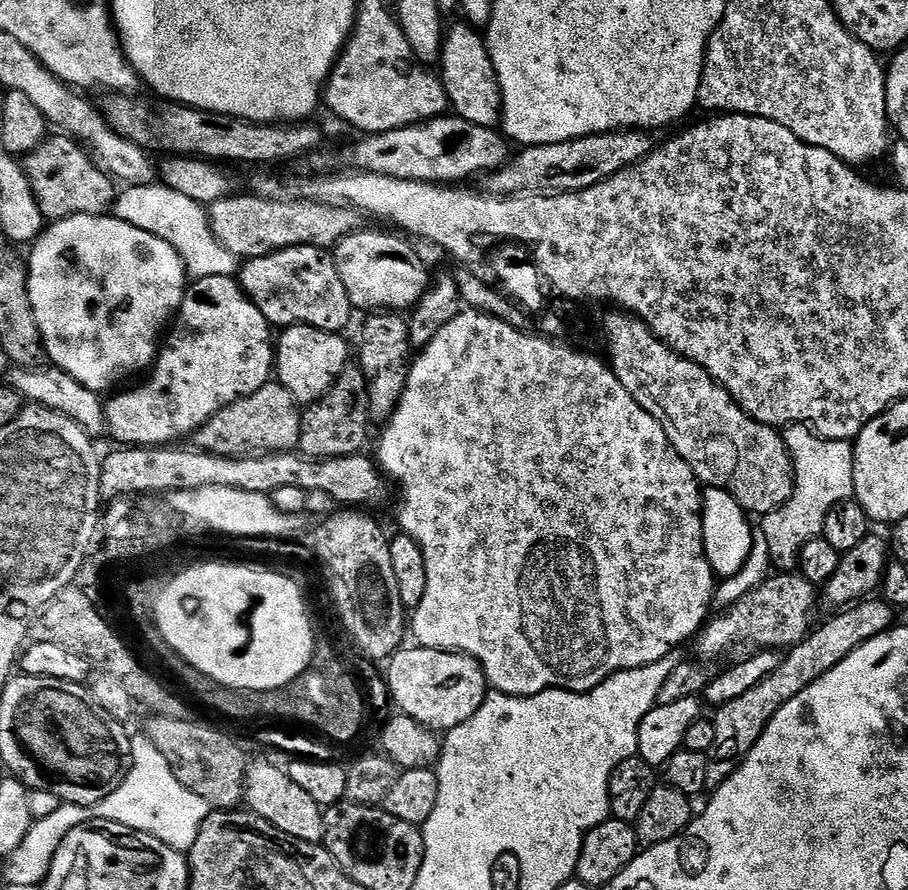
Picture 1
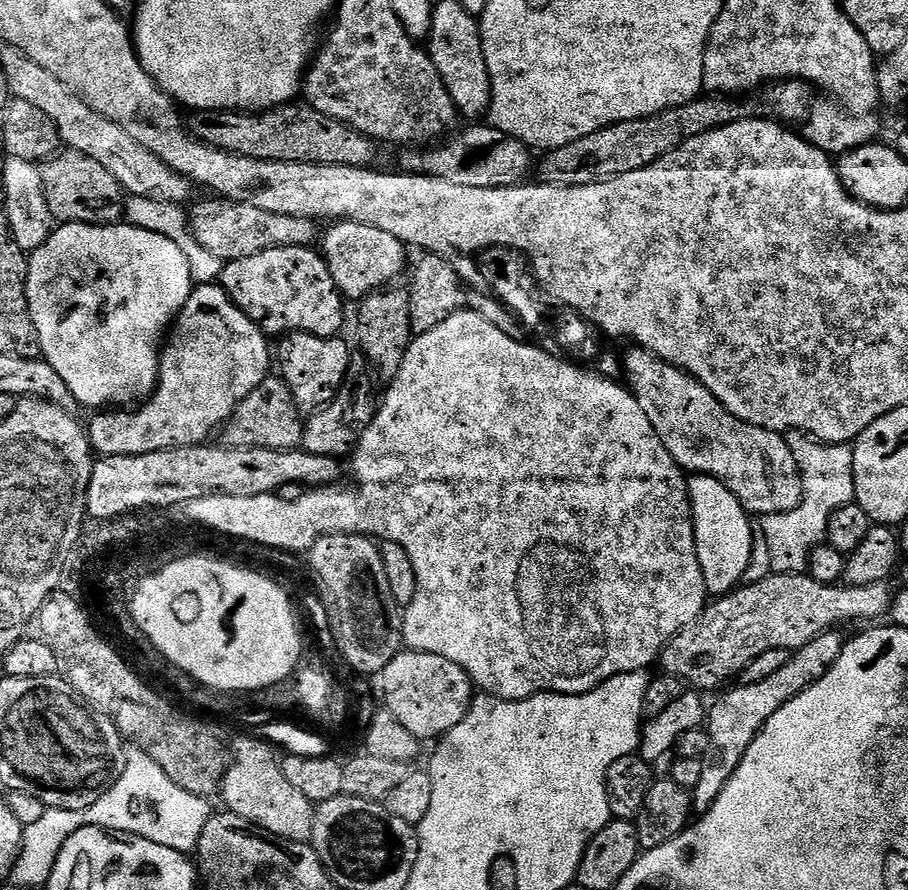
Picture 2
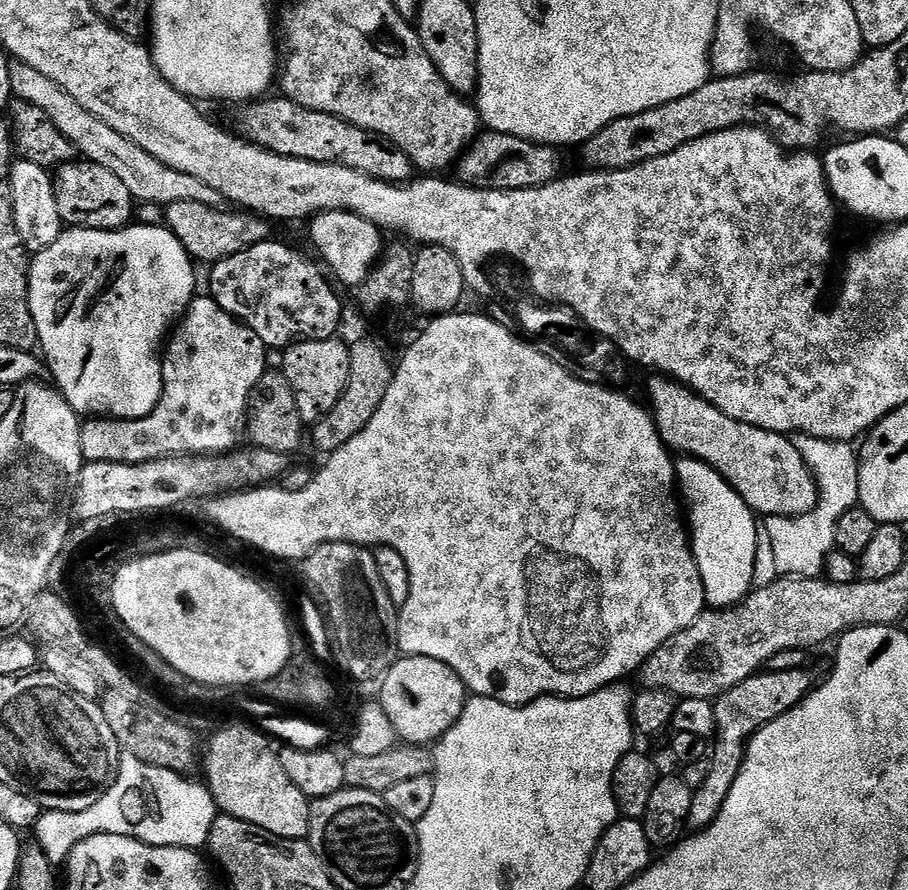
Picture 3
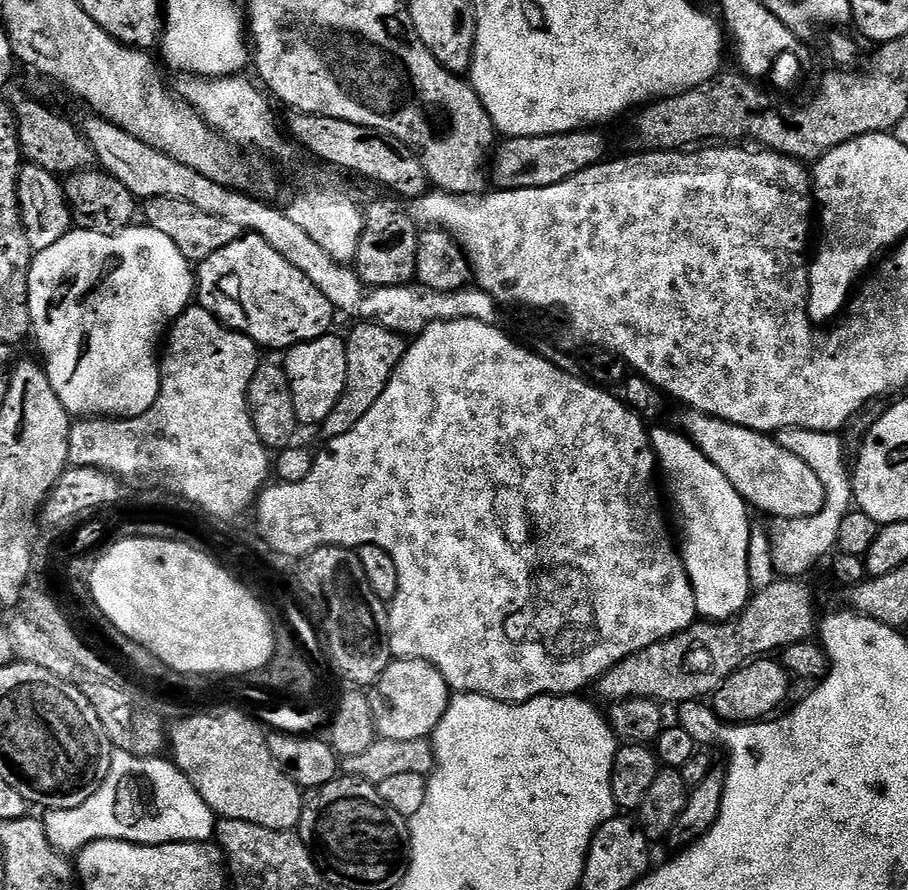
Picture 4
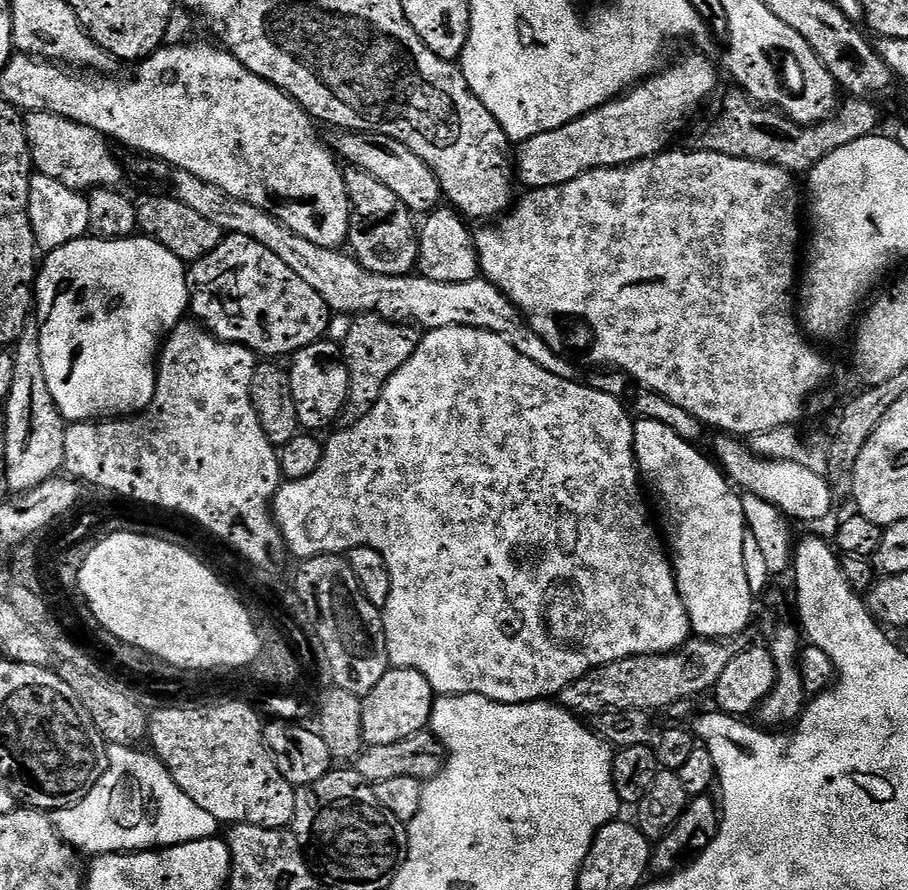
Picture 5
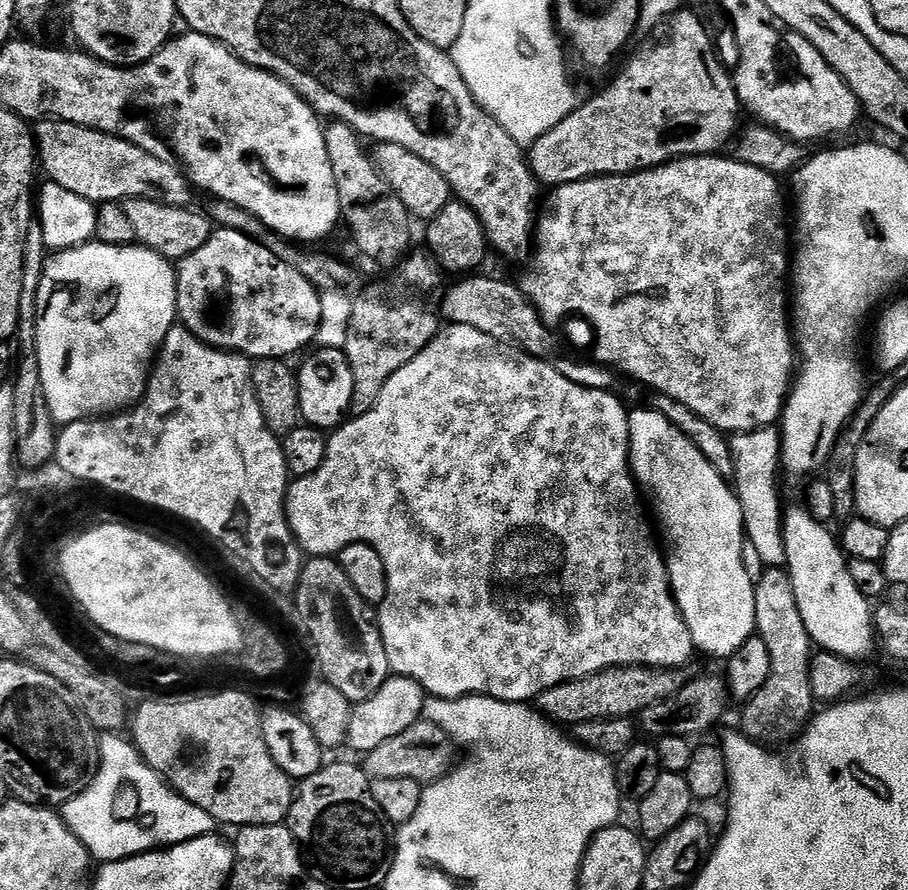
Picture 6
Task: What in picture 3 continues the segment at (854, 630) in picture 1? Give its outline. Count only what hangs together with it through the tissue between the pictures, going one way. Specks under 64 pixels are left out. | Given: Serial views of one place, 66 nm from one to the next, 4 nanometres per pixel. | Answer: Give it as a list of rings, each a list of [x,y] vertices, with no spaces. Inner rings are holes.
[[[804,668],[781,672],[761,670],[748,676],[746,682],[715,697],[716,736],[720,741],[717,742],[713,752],[711,749],[706,782],[702,782],[702,786],[693,791],[687,822],[689,829],[703,830],[716,821],[730,794],[730,786],[734,786],[734,778],[738,778],[744,761],[744,749],[752,735],[760,728],[765,728],[771,720],[777,720],[782,714],[790,711],[794,705],[800,703],[809,692],[813,691],[813,688],[812,676]]]

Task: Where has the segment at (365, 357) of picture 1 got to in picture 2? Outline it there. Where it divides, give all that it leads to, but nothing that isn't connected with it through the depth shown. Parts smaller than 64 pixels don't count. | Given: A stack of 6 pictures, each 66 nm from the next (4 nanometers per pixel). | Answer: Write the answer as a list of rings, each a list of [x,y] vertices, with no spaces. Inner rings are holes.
[[[388,286],[371,295],[365,296],[359,303],[358,342],[359,351],[375,370],[377,379],[389,384],[398,376],[402,368],[405,351],[409,348],[414,333],[410,326],[410,304],[408,288]]]

